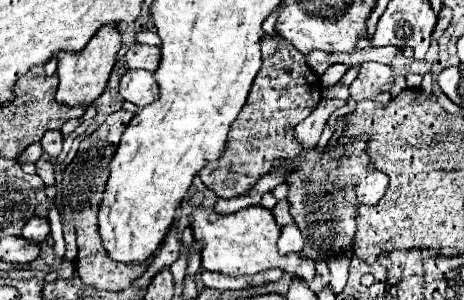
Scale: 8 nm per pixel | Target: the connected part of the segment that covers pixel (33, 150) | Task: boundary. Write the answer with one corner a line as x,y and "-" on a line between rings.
35,142
35,144
27,146
27,148
25,148
25,152
23,152
17,160
19,160
19,164
29,164
29,162
37,162
37,160
41,158
41,154
43,154
41,144
39,144
39,142

